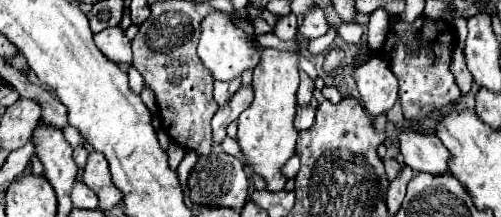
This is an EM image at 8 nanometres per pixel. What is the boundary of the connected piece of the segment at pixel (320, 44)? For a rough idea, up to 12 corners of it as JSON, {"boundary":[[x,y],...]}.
{"boundary":[[330,26],[328,35],[308,43],[312,55],[328,51],[334,43],[336,28]]}

